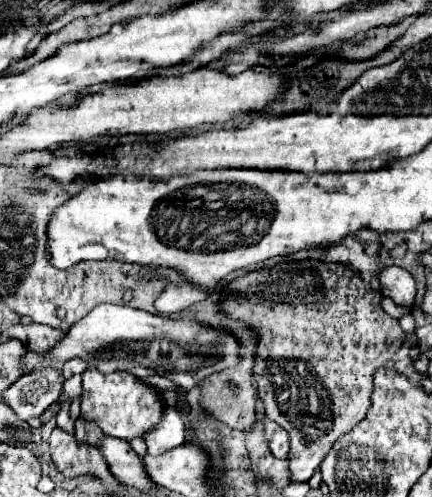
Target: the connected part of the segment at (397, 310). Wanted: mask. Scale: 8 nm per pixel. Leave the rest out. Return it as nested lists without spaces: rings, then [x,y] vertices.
[[[382,297],[382,309],[390,315],[390,317],[394,317],[394,319],[400,319],[402,315],[406,315],[406,313],[410,313],[408,309],[404,309],[404,307],[398,307],[390,297]]]

